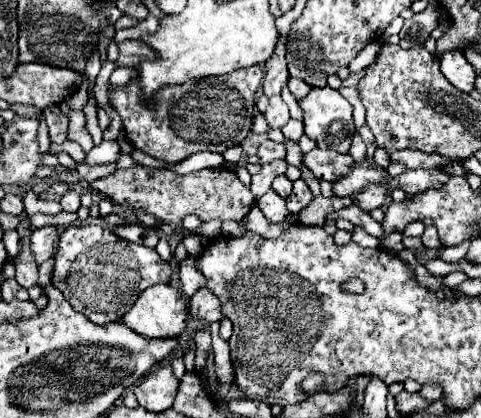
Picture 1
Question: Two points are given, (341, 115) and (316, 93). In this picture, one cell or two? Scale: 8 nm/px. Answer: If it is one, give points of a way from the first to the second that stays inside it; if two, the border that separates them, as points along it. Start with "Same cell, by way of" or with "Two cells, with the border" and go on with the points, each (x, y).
Same cell, by way of (339, 115)

